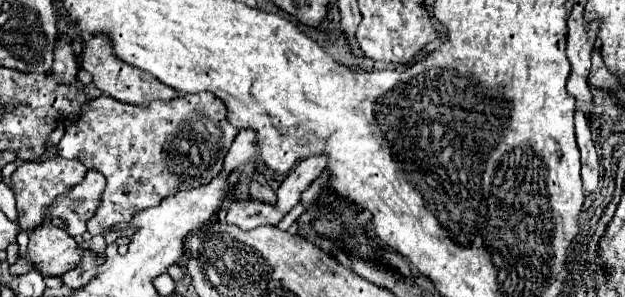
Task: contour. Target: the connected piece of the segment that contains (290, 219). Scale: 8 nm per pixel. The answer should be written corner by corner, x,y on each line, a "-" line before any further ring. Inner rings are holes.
302,204
294,206
294,208
292,208
292,210
290,210
282,220
280,220
278,228
280,228
280,230
288,230
288,228
290,228
290,226
292,226
292,224
302,216
302,214
304,214
304,206
302,206

